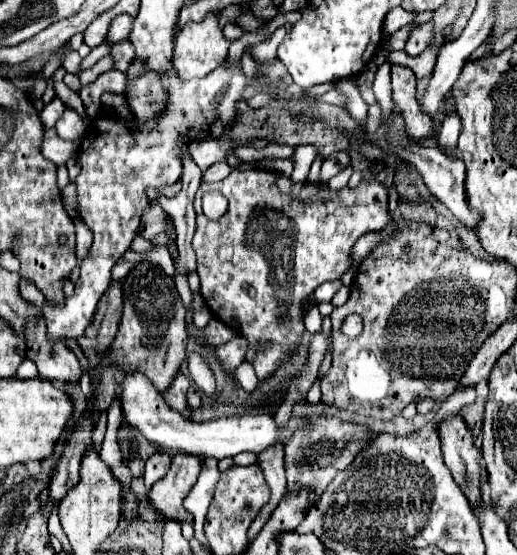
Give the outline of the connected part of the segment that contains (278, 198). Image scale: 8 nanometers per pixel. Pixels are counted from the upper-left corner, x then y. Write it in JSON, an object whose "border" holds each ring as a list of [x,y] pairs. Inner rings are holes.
{"border":[[[233,170],[221,182],[201,184],[195,198],[195,212],[197,230],[193,236],[193,250],[197,256],[201,296],[223,324],[247,338],[247,360],[253,362],[257,378],[267,378],[285,360],[287,352],[299,344],[303,332],[301,300],[319,284],[339,280],[351,268],[349,252],[359,236],[383,230],[391,222],[387,190],[377,182],[333,192],[323,182],[293,182],[291,178],[269,170]],[[211,190],[219,190],[229,200],[229,208],[219,220],[209,220],[201,210],[201,196]],[[259,340],[269,340],[273,346],[265,352],[257,352]]]}

